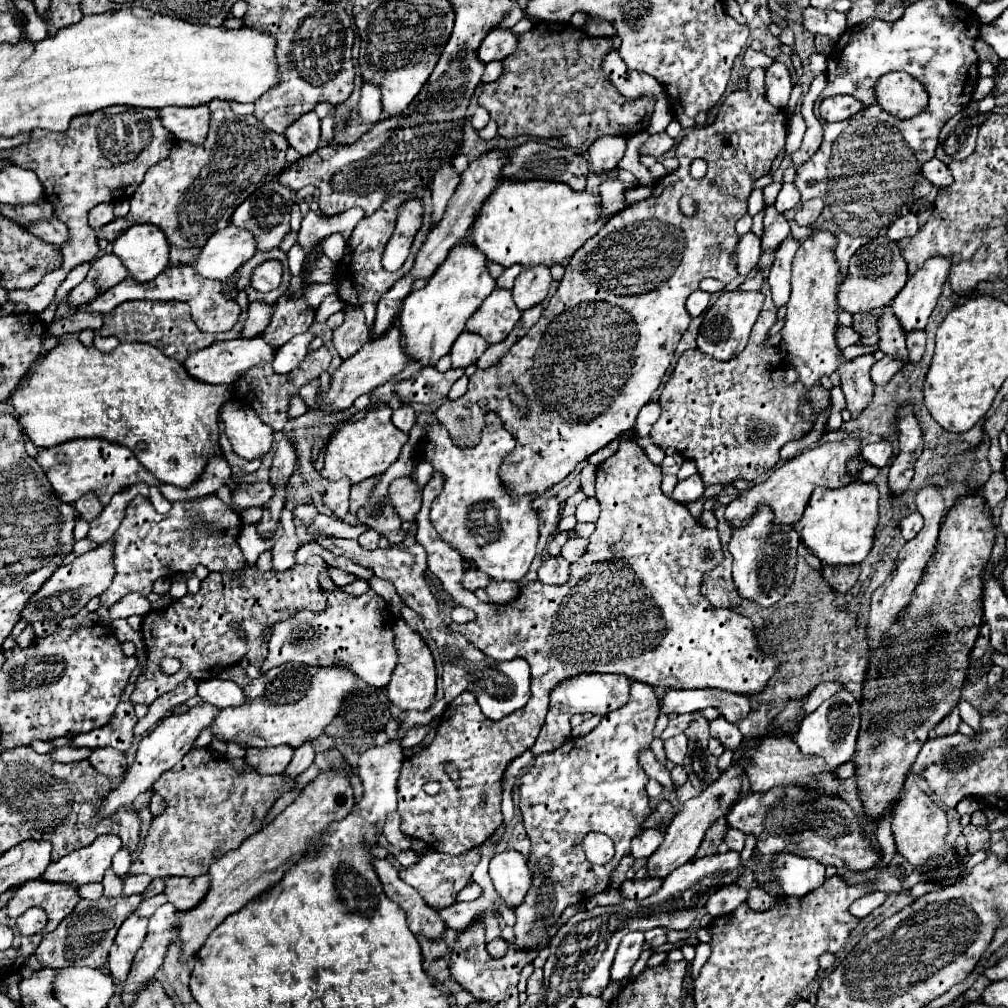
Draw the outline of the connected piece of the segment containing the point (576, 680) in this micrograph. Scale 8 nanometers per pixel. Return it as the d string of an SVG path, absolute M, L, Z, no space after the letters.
M581 673L579 677L571 677L557 685L551 693L549 701L549 713L545 719L545 725L539 733L537 743L533 745L533 755L541 755L547 751L557 749L561 743L565 743L571 737L571 725L569 719L575 713L591 713L591 715L605 715L629 701L629 679L621 675L597 675L597 673Z

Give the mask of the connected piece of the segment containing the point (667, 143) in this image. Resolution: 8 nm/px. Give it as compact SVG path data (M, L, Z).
M663 131L663 133L649 135L649 139L645 141L645 145L641 147L641 153L643 153L643 155L653 155L653 157L659 159L659 157L665 155L673 145L675 145L675 139L671 139L671 137Z

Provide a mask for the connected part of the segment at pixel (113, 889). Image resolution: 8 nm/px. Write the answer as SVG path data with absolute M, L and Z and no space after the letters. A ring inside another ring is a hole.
M107 871L105 879L103 879L103 887L105 887L105 897L113 897L113 893L121 893L121 879L115 877L111 871Z

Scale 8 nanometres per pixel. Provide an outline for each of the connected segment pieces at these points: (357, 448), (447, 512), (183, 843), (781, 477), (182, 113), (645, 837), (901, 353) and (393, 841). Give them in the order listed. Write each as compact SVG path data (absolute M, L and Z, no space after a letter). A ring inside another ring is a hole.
M381 403L371 407L363 419L341 421L325 445L325 465L321 469L321 475L329 481L349 477L351 483L359 483L377 473L385 473L387 467L399 457L401 447L409 439L407 433L399 431L393 425L391 413L393 409L387 403Z
M487 411L485 425L479 435L479 443L473 447L455 445L453 439L449 437L449 431L445 429L443 423L439 423L435 413L419 413L417 425L425 431L417 445L421 455L427 455L427 463L431 463L433 469L443 475L443 489L435 497L431 505L431 515L429 515L433 527L443 537L443 541L447 541L465 561L473 561L477 569L481 569L489 577L497 581L521 581L525 573L529 571L529 565L535 557L535 549L539 541L539 513L533 509L533 501L529 495L525 497L511 495L499 477L503 459L515 449L515 439L503 427L501 417L493 411Z
M207 747L191 749L173 769L165 771L153 785L153 791L163 797L167 807L159 817L151 821L149 833L143 839L143 847L139 849L137 859L131 865L131 873L135 875L145 873L153 879L169 875L181 875L181 877L205 875L209 865L217 857L225 855L229 849L237 849L237 845L241 845L245 837L257 833L263 827L265 817L273 807L273 803L277 801L277 797L291 791L295 785L297 785L295 779L289 779L285 775L261 775L249 765L245 765L243 771L235 771L225 757L211 753Z
M861 437L845 439L841 443L825 443L821 447L807 449L801 455L793 457L791 461L783 463L779 469L773 469L771 475L761 485L751 487L751 489L743 491L741 495L737 495L727 505L725 517L727 517L727 521L731 521L733 527L737 527L747 517L753 515L753 509L759 503L765 503L775 511L775 523L793 525L801 519L803 509L805 509L805 505L807 505L807 501L809 501L815 487L819 487L819 485L821 487L845 487L851 481L855 481L855 477L847 471L847 463L853 461L853 459L863 461L863 457L861 457Z
M199 105L193 109L185 107L169 107L161 109L161 121L163 125L181 141L201 145L207 137L209 129L209 107Z
M645 829L631 841L631 855L635 859L639 857L651 857L651 853L661 845L663 835L659 829Z
M885 307L885 313L879 321L879 349L885 355L897 357L903 361L903 367L907 365L907 347L905 347L905 333L901 333L901 325L897 325L897 319L893 317L893 311Z
M395 811L395 813L391 813L391 815L387 817L385 827L383 827L383 835L385 835L385 839L389 841L391 847L409 849L409 847L411 847L411 837L407 837L405 833L401 833L399 825L401 825L401 817L399 817L399 813Z

